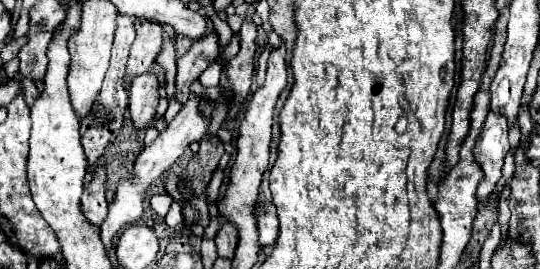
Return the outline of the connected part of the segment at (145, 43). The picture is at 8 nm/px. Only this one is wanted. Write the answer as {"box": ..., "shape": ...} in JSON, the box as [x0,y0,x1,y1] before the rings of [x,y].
{"box":[126,19,164,81],"shape":[[[138,19],[136,21],[136,39],[132,43],[126,81],[132,81],[136,75],[154,71],[160,79],[164,79],[164,69],[156,63],[156,57],[162,47],[162,27],[158,23]]]}

